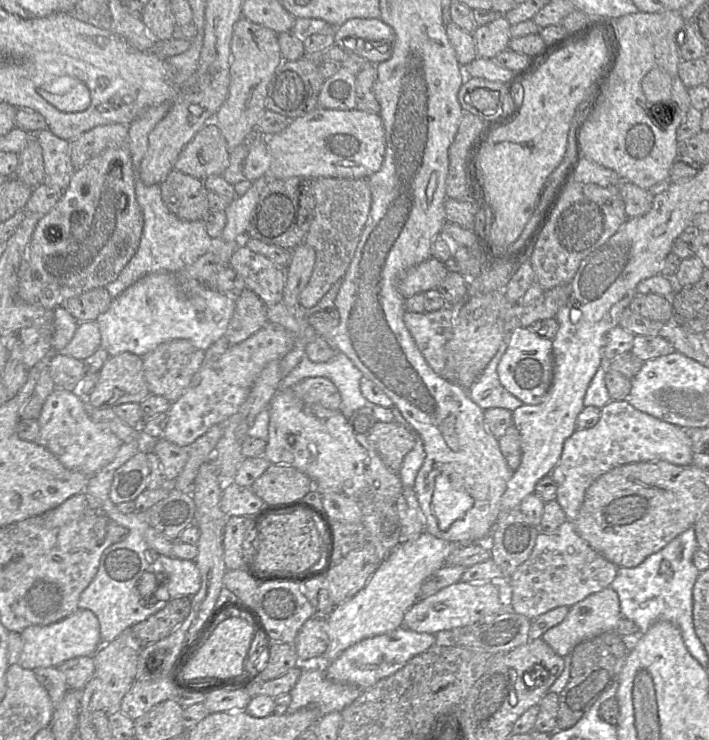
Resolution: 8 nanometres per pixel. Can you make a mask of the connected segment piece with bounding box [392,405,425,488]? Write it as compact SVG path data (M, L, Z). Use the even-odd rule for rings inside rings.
M395 405L392 407L392 412L394 414L394 420L402 424L415 438L415 445L412 450L405 455L398 473L404 487L414 488L417 473L425 459L423 440Z

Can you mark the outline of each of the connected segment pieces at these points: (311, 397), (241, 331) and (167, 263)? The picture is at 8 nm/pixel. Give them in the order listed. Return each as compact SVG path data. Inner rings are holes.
M310 377L296 383L292 389L304 402L319 404L331 410L339 410L340 408L340 392L328 378Z
M245 287L232 297L235 308L225 334L230 346L246 340L268 322L268 305L252 290Z
M140 179L135 182L135 194L143 215L143 230L139 247L134 256L121 270L118 277L105 286L112 298L116 298L125 289L150 273L177 273L196 261L198 257L210 251L215 243L222 239L212 239L203 221L185 221L169 212L160 191L160 185L146 186Z

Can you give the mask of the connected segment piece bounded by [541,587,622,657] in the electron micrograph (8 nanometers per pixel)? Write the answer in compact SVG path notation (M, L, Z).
M607 587L571 606L563 621L547 630L541 638L556 654L565 657L581 642L606 632L616 631L621 618L619 597L612 588Z

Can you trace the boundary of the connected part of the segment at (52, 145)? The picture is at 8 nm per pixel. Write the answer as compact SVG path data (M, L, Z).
M44 129L33 133L42 149L44 178L46 185L65 190L76 171L70 158L70 142Z

